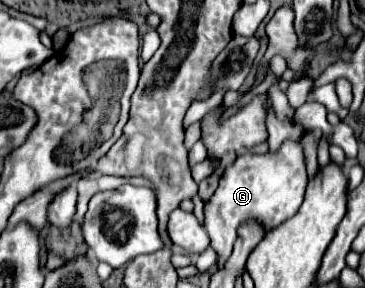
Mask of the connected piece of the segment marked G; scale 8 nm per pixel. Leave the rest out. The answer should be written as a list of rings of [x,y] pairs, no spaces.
[[[285,139],[275,153],[257,155],[245,151],[239,155],[221,175],[215,193],[205,201],[205,229],[211,237],[211,247],[219,253],[219,265],[229,257],[237,231],[245,221],[257,221],[265,233],[287,221],[297,213],[305,199],[307,189],[307,169],[305,169],[305,151],[301,141]]]

